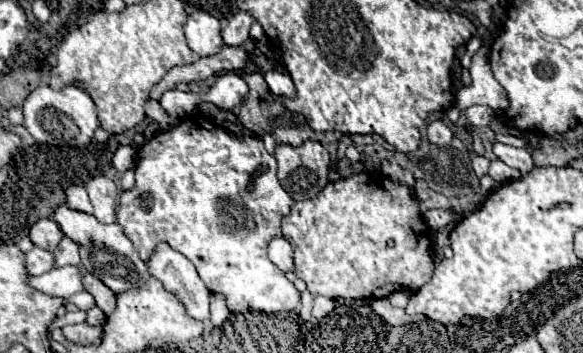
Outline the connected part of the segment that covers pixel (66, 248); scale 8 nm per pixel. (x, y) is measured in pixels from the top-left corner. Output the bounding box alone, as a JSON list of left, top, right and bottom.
[54,237,80,267]

